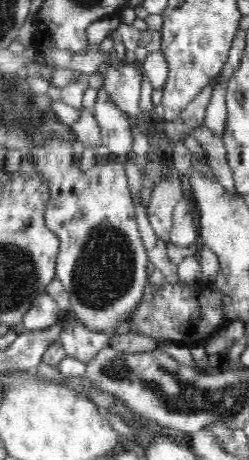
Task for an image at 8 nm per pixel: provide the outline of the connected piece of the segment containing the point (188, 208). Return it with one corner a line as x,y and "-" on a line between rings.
187,199
180,200
173,213
170,242
182,247
192,246
198,238
198,224
194,206

